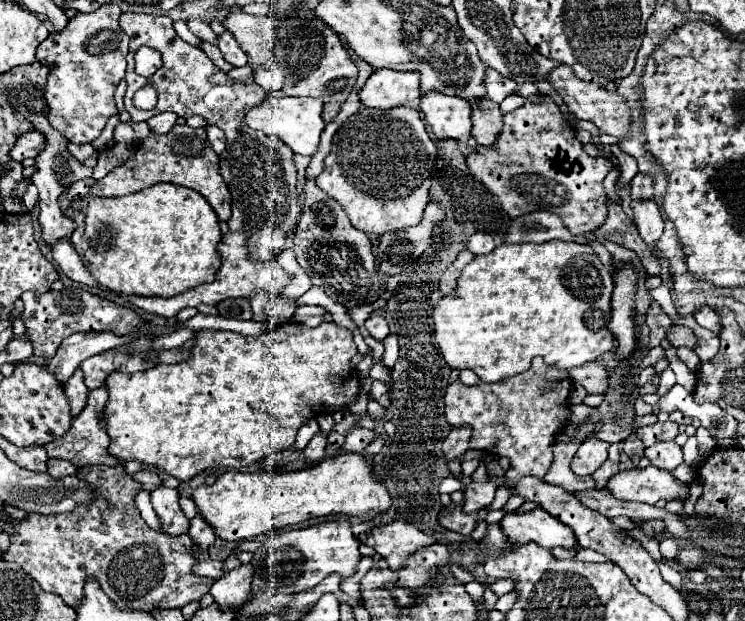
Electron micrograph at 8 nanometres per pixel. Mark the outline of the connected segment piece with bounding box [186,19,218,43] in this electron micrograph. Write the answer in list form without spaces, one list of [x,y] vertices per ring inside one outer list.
[[[190,19],[190,21],[186,21],[186,25],[188,25],[188,29],[190,29],[196,37],[200,37],[202,41],[218,43],[218,37],[216,37],[216,33],[212,33],[212,29],[210,29],[208,23],[204,23],[204,21],[200,21],[200,19]]]

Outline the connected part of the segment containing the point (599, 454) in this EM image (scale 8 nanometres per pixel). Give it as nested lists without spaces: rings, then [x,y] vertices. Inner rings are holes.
[[[588,437],[576,451],[570,469],[576,475],[592,475],[606,461],[606,457],[608,457],[608,443],[596,437]]]

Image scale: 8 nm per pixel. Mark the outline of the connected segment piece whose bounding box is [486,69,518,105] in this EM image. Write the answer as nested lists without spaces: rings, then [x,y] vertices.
[[[488,69],[488,81],[486,81],[486,89],[488,89],[488,97],[494,103],[502,103],[508,95],[518,93],[518,85],[514,81],[506,81],[504,77],[500,77],[500,73],[496,73],[494,69]]]

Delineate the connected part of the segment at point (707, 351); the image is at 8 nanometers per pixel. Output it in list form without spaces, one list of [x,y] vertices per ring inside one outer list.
[[[678,315],[678,317],[674,319],[674,323],[676,323],[676,325],[686,325],[686,327],[690,327],[690,329],[696,333],[698,343],[696,343],[696,349],[694,349],[694,351],[696,351],[696,355],[700,357],[700,361],[704,361],[704,359],[708,359],[708,357],[714,357],[714,353],[718,351],[718,345],[720,345],[718,335],[714,335],[712,331],[700,327],[694,317],[682,317],[682,315]]]

